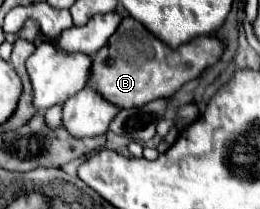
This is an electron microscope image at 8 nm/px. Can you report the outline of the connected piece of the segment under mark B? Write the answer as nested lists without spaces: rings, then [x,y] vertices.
[[[126,17],[122,19],[116,33],[108,39],[108,45],[104,45],[104,49],[92,57],[92,69],[86,87],[96,89],[100,97],[112,101],[120,109],[140,107],[154,99],[174,95],[184,83],[196,79],[208,65],[214,65],[220,53],[222,43],[216,37],[196,37],[178,49],[170,49],[144,25],[132,17]]]

